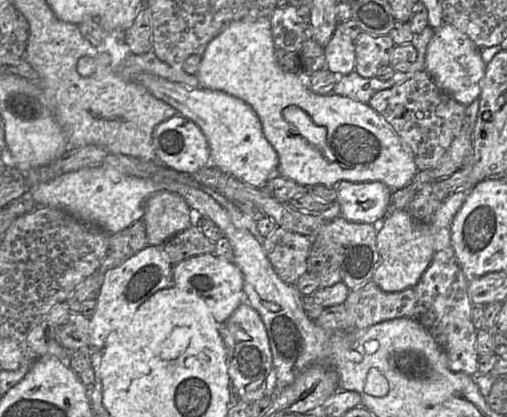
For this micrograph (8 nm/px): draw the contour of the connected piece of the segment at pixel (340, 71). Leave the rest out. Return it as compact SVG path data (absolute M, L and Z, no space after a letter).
M339 23L324 48L326 68L337 76L350 74L355 69L355 42L341 30Z

